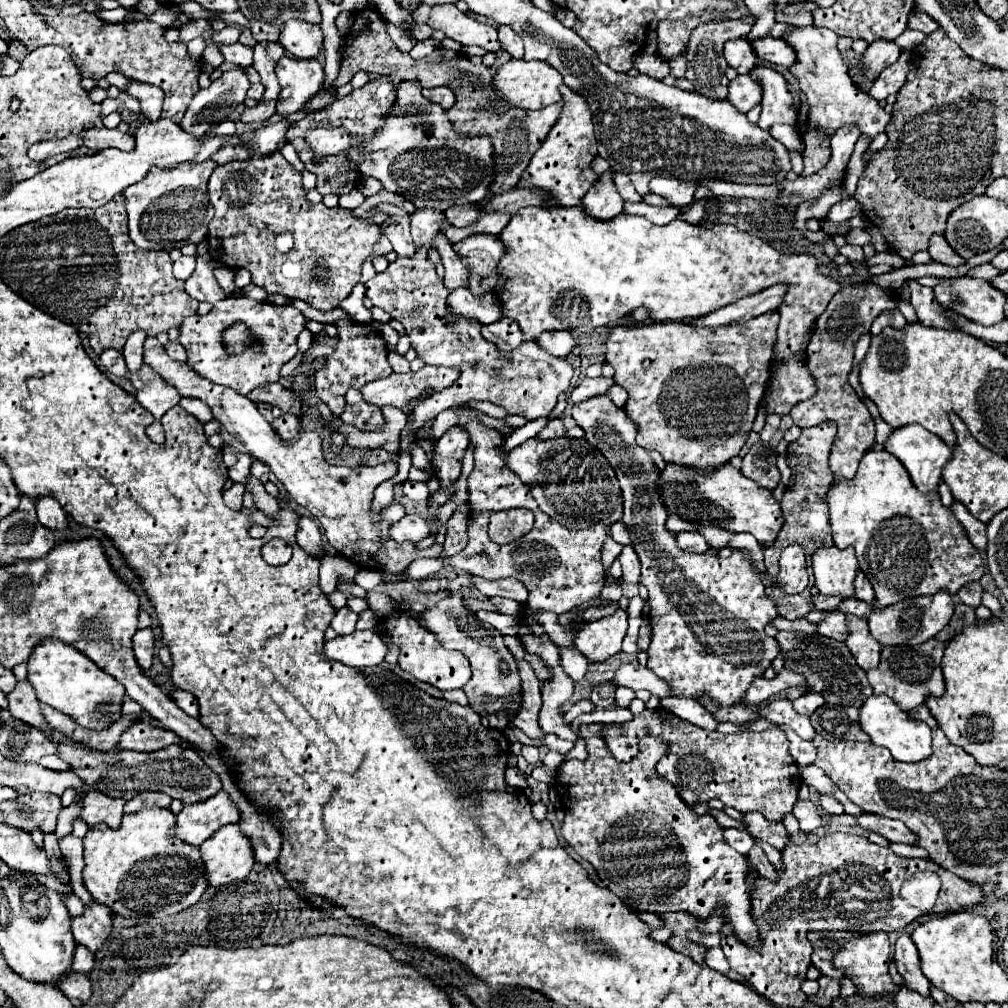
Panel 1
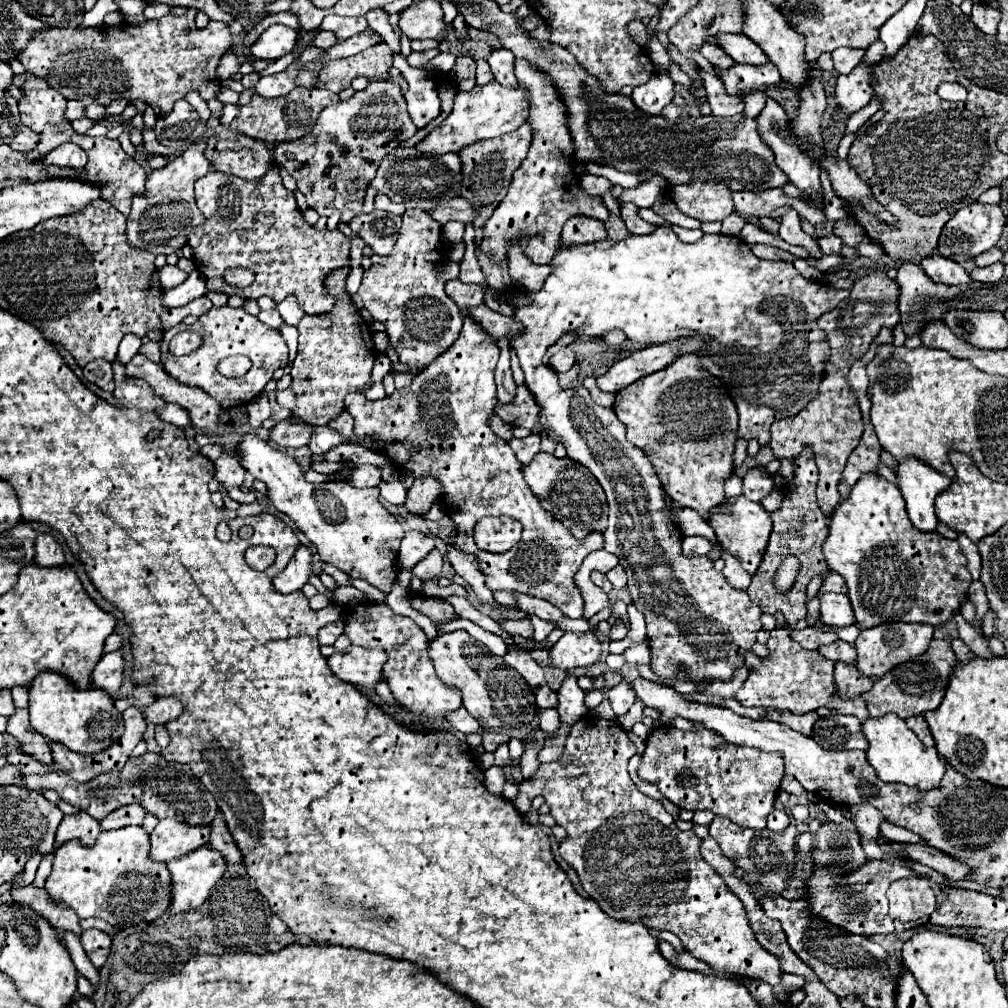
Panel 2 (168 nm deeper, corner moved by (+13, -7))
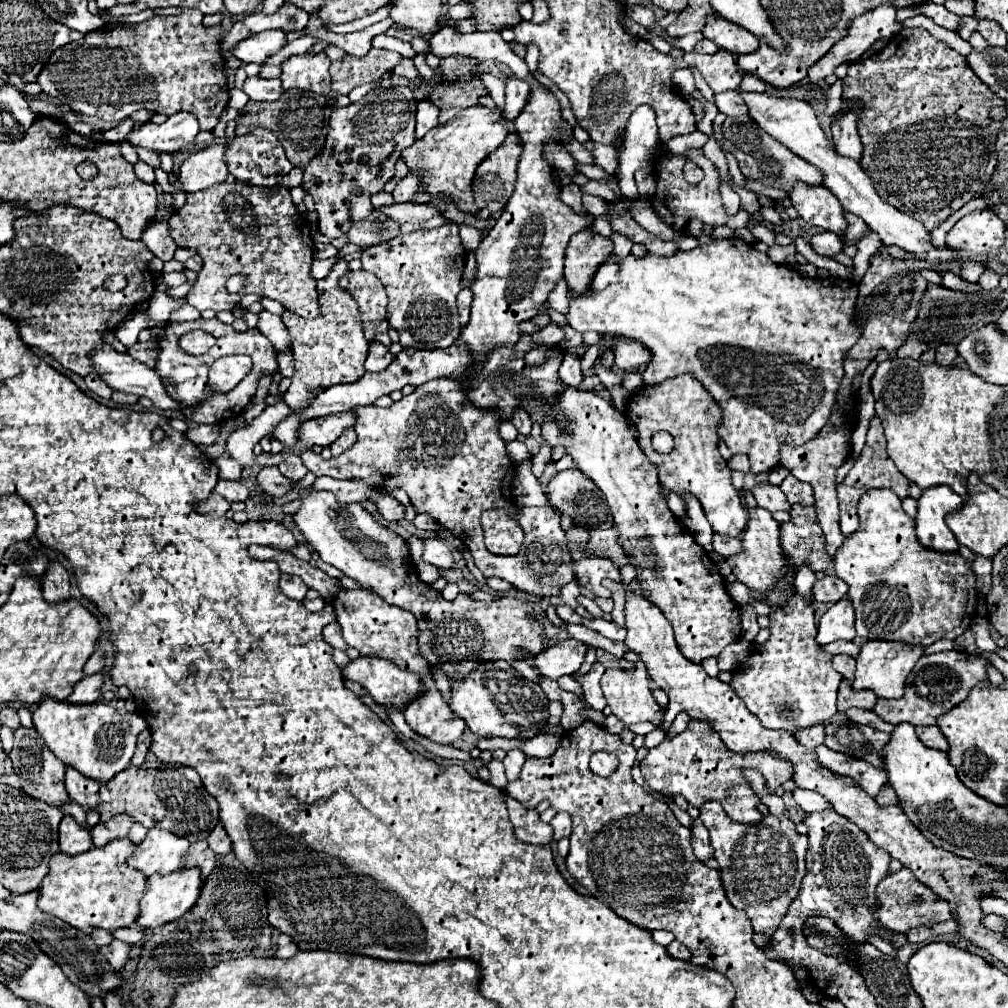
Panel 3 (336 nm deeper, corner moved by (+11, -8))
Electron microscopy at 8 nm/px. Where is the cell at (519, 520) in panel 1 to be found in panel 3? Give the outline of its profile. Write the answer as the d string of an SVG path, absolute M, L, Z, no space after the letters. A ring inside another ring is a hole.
M486 510L482 512L482 528L486 538L486 548L498 556L518 554L524 532L520 524L506 510Z

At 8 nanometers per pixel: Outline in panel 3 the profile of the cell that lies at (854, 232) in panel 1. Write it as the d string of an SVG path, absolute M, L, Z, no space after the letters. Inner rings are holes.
M822 232L822 234L814 234L808 244L814 248L816 254L820 256L836 256L838 252L842 252L844 242L838 234L830 234L830 232Z

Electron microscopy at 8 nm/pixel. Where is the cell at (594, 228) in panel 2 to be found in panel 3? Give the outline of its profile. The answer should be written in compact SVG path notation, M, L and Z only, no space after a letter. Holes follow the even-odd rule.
M592 230L576 232L570 238L564 260L564 278L568 282L568 290L574 294L586 294L590 290L590 278L594 270L612 254L612 240L594 234Z

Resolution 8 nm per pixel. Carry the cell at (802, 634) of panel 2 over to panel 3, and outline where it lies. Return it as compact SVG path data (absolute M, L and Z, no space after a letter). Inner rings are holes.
M832 642L832 644L826 644L826 646L822 646L826 652L830 652L830 654L846 654L846 656L852 656L852 658L856 658L858 656L858 646L856 644L852 644L852 642Z

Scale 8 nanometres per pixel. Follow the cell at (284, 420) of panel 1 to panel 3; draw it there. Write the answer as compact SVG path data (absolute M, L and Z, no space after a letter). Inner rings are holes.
M348 410L348 412L342 412L342 414L308 420L300 426L298 434L300 434L302 444L330 446L342 434L342 430L348 430L348 428L354 428L354 426L356 426L356 412Z

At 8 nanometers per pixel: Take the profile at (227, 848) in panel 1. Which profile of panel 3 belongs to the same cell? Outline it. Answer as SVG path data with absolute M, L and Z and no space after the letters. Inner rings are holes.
M194 868L176 870L176 872L170 872L166 876L160 876L160 874L150 876L146 894L140 900L140 914L136 918L136 926L138 928L158 928L158 926L164 926L172 920L182 918L186 912L192 910L200 892L202 892L200 870L194 870Z

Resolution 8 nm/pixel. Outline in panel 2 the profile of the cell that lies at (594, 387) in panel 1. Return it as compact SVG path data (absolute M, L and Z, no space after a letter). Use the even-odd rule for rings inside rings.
M676 337L676 341L668 341L664 345L644 347L630 353L626 359L616 361L606 375L596 379L596 383L602 391L616 393L624 389L624 385L630 385L632 381L638 381L640 377L670 365L680 353L698 351L700 347L704 347L704 341L700 341L700 337Z

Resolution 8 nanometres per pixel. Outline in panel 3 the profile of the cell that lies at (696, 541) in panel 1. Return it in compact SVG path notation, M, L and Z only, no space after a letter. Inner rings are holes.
M714 536L714 550L722 554L724 558L740 554L742 552L742 540L740 538L728 538L728 536Z

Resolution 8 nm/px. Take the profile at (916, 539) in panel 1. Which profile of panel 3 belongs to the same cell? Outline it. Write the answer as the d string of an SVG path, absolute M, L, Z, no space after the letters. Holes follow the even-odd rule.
M868 490L858 504L860 528L844 540L834 556L836 576L848 584L848 598L856 610L856 632L868 640L904 642L910 646L930 646L936 640L956 640L972 626L978 602L976 576L960 554L938 554L924 548L914 530L914 520L902 510L902 502L892 490Z

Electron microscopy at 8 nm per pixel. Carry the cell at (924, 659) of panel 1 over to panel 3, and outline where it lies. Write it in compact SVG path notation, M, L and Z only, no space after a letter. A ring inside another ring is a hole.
M956 650L922 656L908 676L906 694L900 700L878 700L874 712L890 724L908 722L914 726L932 726L936 724L936 718L940 714L946 714L954 706L964 702L976 684L988 680L986 672L988 666L990 662L980 654L968 654Z

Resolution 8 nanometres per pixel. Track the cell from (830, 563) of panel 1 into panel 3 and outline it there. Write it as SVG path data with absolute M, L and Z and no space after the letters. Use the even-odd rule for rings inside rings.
M842 598L820 618L816 640L820 644L830 644L836 640L852 642L854 636L854 608L848 598Z

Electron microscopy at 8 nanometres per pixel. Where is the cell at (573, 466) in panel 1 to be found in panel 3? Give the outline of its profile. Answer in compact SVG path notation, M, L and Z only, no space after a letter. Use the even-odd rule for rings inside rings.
M564 470L558 472L550 484L548 484L548 500L554 504L554 508L564 514L568 512L572 516L572 522L578 526L586 526L586 530L596 530L596 528L612 528L612 514L610 508L606 506L604 494L598 490L598 486L586 478L580 470Z

